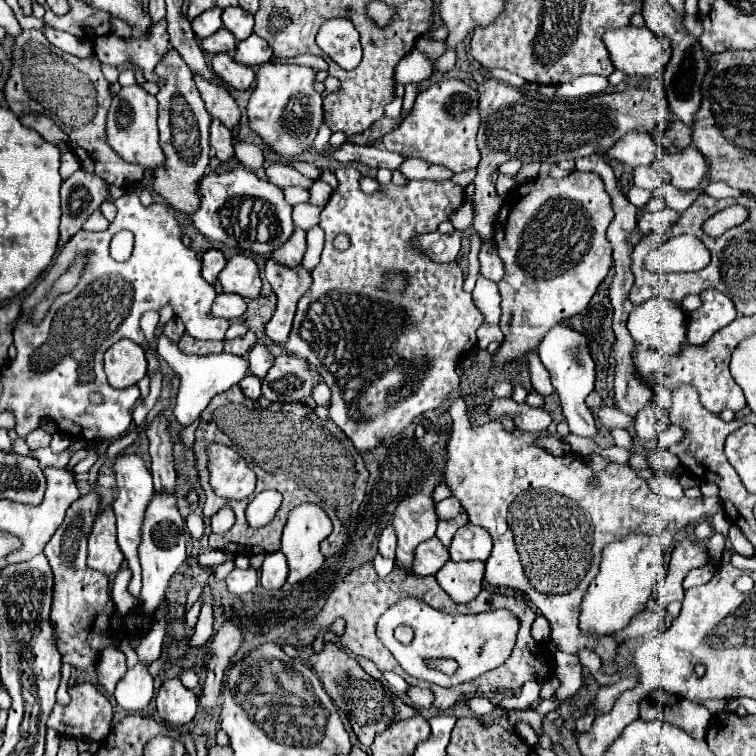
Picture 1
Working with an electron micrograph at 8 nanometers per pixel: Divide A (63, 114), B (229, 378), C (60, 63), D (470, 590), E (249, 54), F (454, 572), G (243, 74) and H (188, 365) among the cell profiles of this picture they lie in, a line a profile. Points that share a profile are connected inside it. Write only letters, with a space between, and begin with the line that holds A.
A C
B H
D F
E
G

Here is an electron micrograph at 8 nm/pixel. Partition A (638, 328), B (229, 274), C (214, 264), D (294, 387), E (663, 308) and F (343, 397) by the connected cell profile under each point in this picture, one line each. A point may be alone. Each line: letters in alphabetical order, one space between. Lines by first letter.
A E
B
C
D
F

